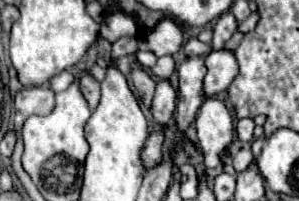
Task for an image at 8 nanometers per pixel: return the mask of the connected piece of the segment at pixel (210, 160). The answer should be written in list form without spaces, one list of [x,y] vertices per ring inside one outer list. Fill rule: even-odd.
[[[203,97],[195,119],[195,129],[205,167],[217,167],[221,163],[221,153],[231,145],[235,137],[233,115],[225,101],[217,97]]]

